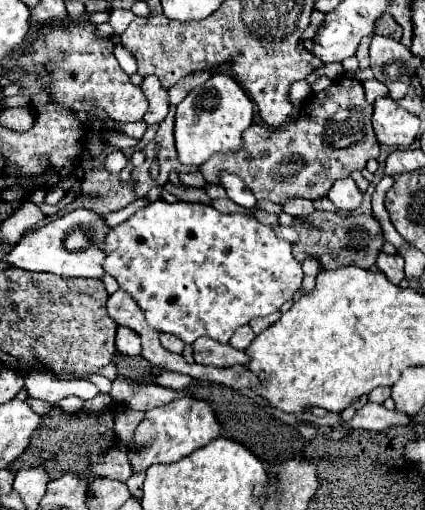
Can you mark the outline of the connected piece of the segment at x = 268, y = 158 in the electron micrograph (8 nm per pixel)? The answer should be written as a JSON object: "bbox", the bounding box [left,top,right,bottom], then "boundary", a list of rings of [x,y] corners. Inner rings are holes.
{"bbox":[200,77,380,203],"boundary":[[[336,77],[332,85],[316,95],[312,95],[300,109],[300,115],[296,121],[288,123],[282,129],[268,129],[264,125],[252,125],[248,131],[244,131],[244,147],[236,151],[236,155],[214,155],[214,159],[208,159],[204,167],[200,167],[200,173],[204,179],[212,185],[218,183],[220,171],[230,171],[238,175],[248,189],[252,189],[256,199],[270,199],[274,203],[286,203],[294,197],[302,199],[320,199],[326,197],[334,181],[350,177],[352,171],[362,171],[366,167],[368,159],[376,159],[380,149],[378,141],[372,129],[372,105],[364,99],[362,83],[350,77]]]}

